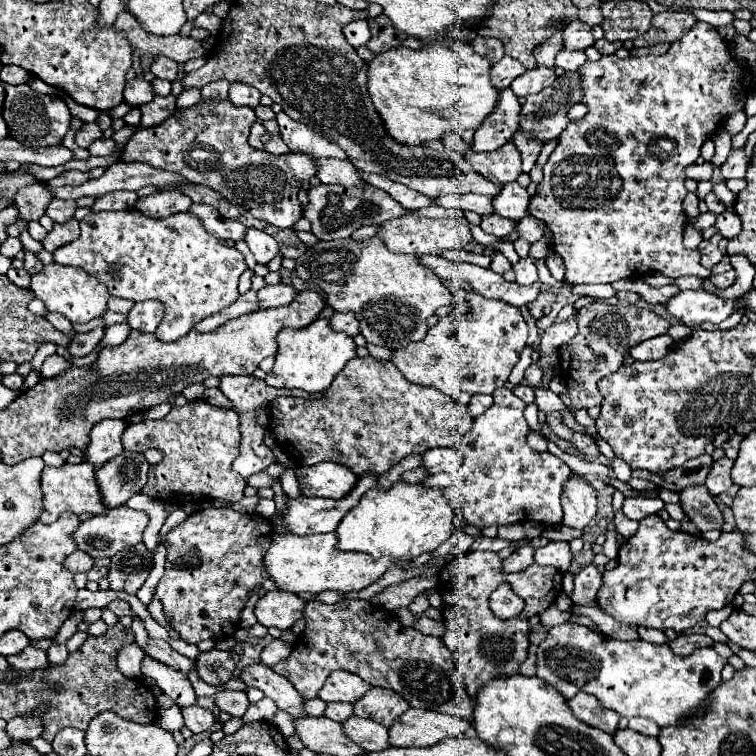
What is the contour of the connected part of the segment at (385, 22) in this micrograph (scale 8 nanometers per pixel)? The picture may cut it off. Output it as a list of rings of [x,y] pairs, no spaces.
[[[378,15],[374,19],[368,21],[370,25],[370,33],[372,33],[372,39],[366,43],[366,47],[378,55],[382,51],[388,51],[388,49],[394,49],[400,45],[400,35],[398,31],[392,27],[390,19],[386,15]]]

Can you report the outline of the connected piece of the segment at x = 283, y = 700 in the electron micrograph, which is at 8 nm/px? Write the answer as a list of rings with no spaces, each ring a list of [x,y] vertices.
[[[254,663],[248,665],[240,671],[240,679],[248,685],[248,687],[256,687],[260,691],[264,691],[264,695],[268,699],[272,699],[278,709],[290,713],[292,717],[304,717],[304,699],[302,695],[294,689],[294,685],[278,675],[272,667],[264,665],[264,663]]]

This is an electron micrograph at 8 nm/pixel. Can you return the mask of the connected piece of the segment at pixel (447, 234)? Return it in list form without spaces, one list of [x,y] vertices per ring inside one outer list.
[[[404,215],[398,219],[390,219],[378,227],[376,233],[382,243],[392,251],[392,253],[410,253],[410,255],[424,255],[432,253],[436,255],[442,249],[464,249],[472,241],[470,233],[470,223],[466,217],[462,219],[426,219],[426,217],[412,217]]]

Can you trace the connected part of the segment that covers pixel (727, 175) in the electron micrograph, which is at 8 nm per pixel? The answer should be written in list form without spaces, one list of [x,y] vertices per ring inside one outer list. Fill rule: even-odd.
[[[732,151],[726,159],[726,163],[720,167],[720,173],[724,175],[724,179],[732,179],[732,177],[744,177],[746,175],[746,167],[748,167],[748,161],[746,161],[746,155],[744,151]]]

